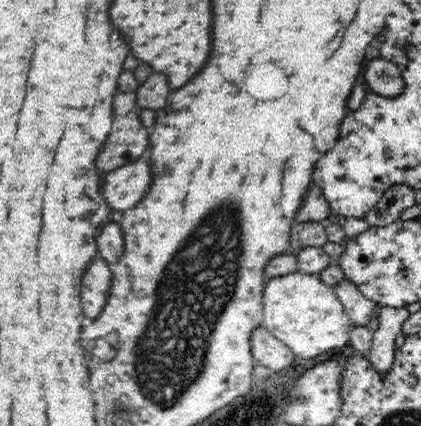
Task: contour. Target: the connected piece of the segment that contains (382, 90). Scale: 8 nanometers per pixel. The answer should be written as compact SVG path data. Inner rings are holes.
M381 56L366 64L363 78L369 92L372 90L372 93L388 99L398 96L405 87L399 66Z

